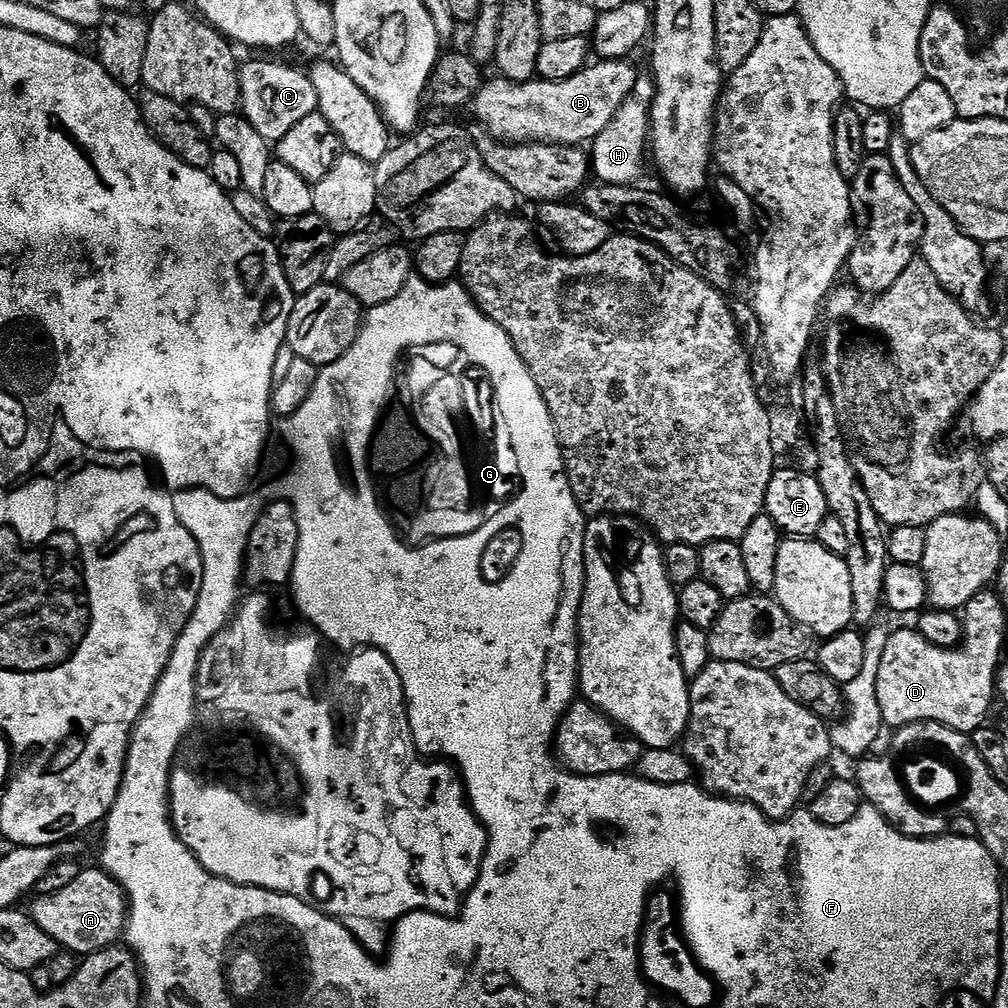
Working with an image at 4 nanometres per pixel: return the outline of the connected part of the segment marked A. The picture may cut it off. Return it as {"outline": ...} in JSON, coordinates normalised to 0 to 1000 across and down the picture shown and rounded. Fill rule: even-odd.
{"outline":[[[84,860],[65,879],[65,883],[58,883],[58,887],[49,889],[37,888],[36,894],[30,900],[30,907],[38,919],[54,935],[63,942],[66,942],[76,949],[82,950],[91,944],[102,940],[112,939],[115,933],[124,928],[127,916],[127,890],[123,880],[113,872],[109,866],[103,864],[102,860]]]}

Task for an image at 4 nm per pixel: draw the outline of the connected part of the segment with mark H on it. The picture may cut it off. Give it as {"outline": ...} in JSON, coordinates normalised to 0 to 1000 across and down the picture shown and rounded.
{"outline":[[[636,74],[629,89],[621,97],[619,104],[609,113],[605,125],[597,129],[585,143],[585,167],[590,178],[597,183],[630,184],[639,167],[641,144],[645,139],[645,112],[647,98],[651,95],[651,84],[646,74]]]}

